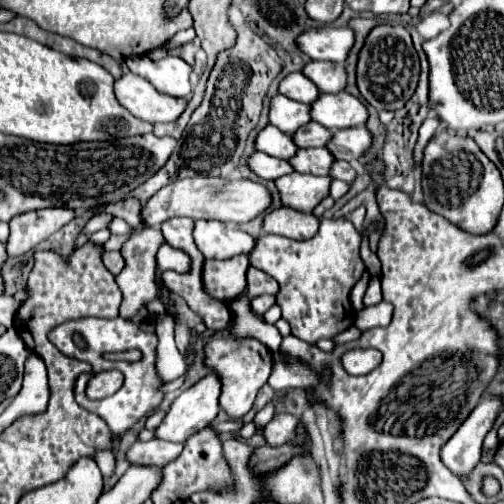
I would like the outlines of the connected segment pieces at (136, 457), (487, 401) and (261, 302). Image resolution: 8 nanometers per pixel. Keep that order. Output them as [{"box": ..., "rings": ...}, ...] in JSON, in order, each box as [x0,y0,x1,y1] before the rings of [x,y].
[{"box":[128,440,184,466],"rings":[[[150,440],[150,442],[136,442],[128,450],[128,460],[132,464],[150,464],[150,466],[164,466],[170,460],[176,460],[184,450],[184,444],[172,444],[166,440]]]},{"box":[440,394,502,474],"rings":[[[488,394],[480,400],[480,404],[472,410],[466,422],[458,428],[458,432],[448,440],[448,444],[440,452],[442,462],[450,470],[454,470],[456,474],[466,474],[474,468],[476,462],[480,462],[482,440],[492,430],[500,410],[502,410],[500,396]]]},{"box":[252,295,276,314],"rings":[[[262,295],[258,296],[258,298],[252,298],[252,310],[264,314],[274,302],[276,302],[276,298],[273,295]]]}]

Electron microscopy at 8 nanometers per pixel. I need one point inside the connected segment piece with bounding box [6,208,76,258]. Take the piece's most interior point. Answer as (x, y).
(27, 231)

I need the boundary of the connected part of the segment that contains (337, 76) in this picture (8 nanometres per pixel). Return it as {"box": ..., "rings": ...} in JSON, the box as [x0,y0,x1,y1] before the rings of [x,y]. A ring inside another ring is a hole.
{"box":[302,62,346,92],"rings":[[[310,62],[302,70],[322,92],[342,92],[346,88],[346,68],[334,62]]]}

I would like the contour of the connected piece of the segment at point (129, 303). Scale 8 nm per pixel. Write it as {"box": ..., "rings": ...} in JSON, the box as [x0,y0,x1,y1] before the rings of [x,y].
{"box":[116,226,162,320],"rings":[[[150,226],[142,228],[140,232],[132,234],[124,246],[122,246],[122,256],[126,260],[126,268],[116,276],[116,282],[124,294],[124,300],[122,300],[122,306],[120,306],[120,316],[126,318],[126,320],[132,320],[132,316],[136,316],[142,308],[146,308],[146,304],[150,300],[156,300],[158,296],[158,288],[156,288],[156,282],[154,282],[154,270],[156,270],[156,252],[160,248],[160,242],[162,242],[162,232],[160,230],[154,230]]]}

